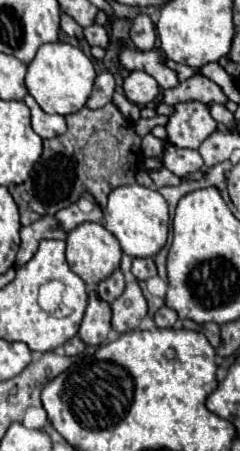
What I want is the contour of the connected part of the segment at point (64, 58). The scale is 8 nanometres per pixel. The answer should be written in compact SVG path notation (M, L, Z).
M58 41L58 43L46 43L38 49L36 57L28 65L26 89L42 107L42 111L50 115L66 117L80 111L86 105L94 87L94 79L96 79L96 71L92 61L78 47Z

